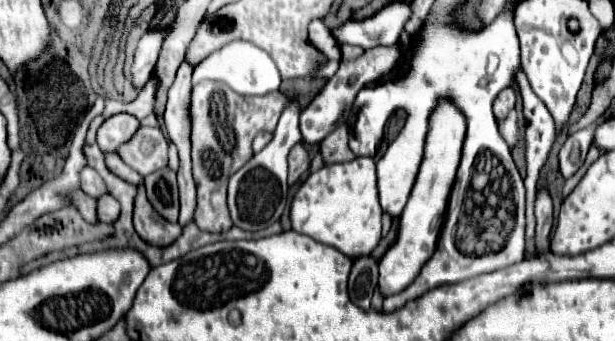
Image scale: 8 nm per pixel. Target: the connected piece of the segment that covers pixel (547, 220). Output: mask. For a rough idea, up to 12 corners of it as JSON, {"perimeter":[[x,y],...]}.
{"perimeter":[[546,189],[536,195],[536,253],[550,245],[552,199]]}

